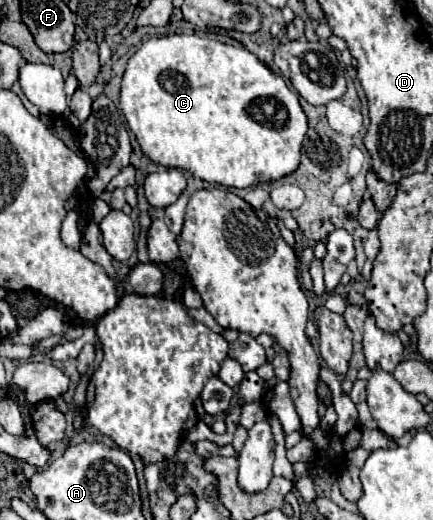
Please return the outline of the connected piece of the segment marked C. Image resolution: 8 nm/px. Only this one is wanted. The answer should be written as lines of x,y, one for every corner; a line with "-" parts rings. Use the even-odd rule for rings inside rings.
173,34
173,36
163,36
163,38
151,38
141,44
141,48
131,56
127,62
127,70
121,82
121,108
125,112
127,124
137,136
137,142
147,158
151,158
155,164
167,166
167,168
179,168
191,172
195,178
209,182
209,184
223,184
229,188
247,188
253,184
265,184
265,182
275,182
283,176
289,176
297,170
299,160
301,160
301,142
307,134
307,116
299,104
297,94
285,84
285,80
269,70
255,54
245,50
243,46
229,46
211,38
201,38
197,34

